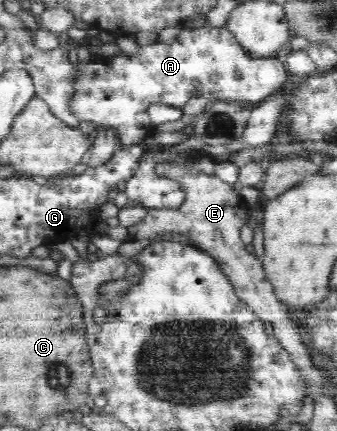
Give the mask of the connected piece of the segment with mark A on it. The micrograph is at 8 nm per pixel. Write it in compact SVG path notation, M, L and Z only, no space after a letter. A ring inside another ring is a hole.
M183 27L178 37L171 44L148 44L132 56L117 55L109 59L79 63L74 68L71 82L74 86L74 96L70 100L70 111L78 121L86 120L100 127L112 127L117 130L120 148L130 148L134 144L141 144L148 136L156 132L147 113L151 104L167 104L170 106L184 106L192 95L204 95L211 101L246 100L246 102L260 102L276 92L284 82L291 82L285 62L278 56L254 57L236 41L227 28L188 29ZM79 70L78 80L74 80L75 71Z

